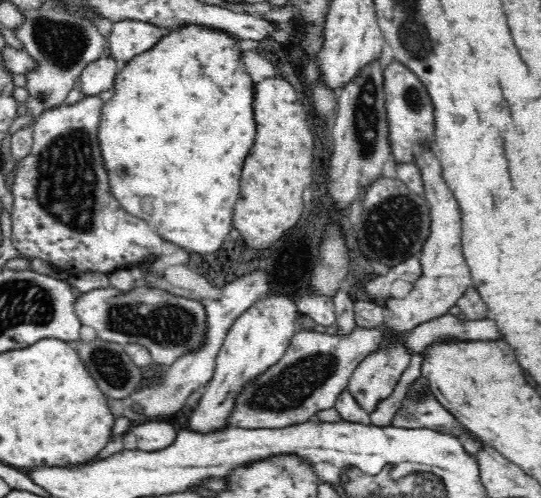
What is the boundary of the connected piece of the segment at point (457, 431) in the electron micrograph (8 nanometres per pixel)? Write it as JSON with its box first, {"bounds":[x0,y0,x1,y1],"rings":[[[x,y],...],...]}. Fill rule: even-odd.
{"bounds":[391,378,473,441],"rings":[[[419,378],[411,382],[406,392],[406,401],[394,415],[391,425],[403,429],[432,429],[456,437],[459,441],[469,440],[473,434],[451,415],[428,388],[428,383]]]}

